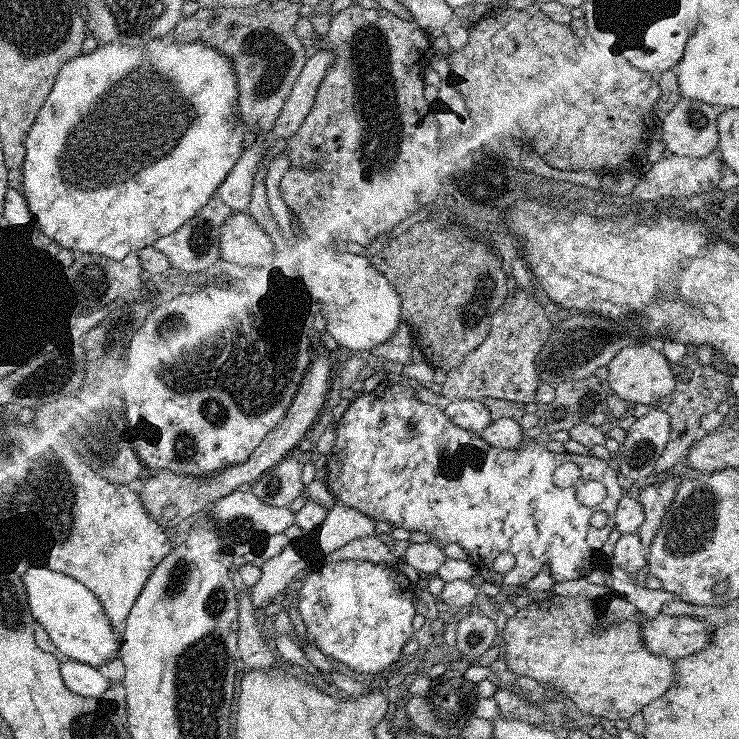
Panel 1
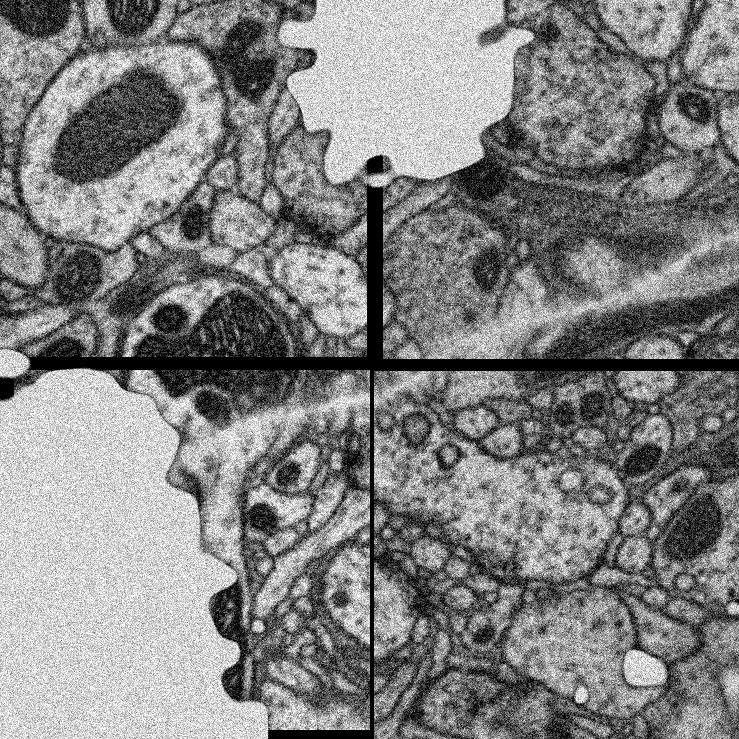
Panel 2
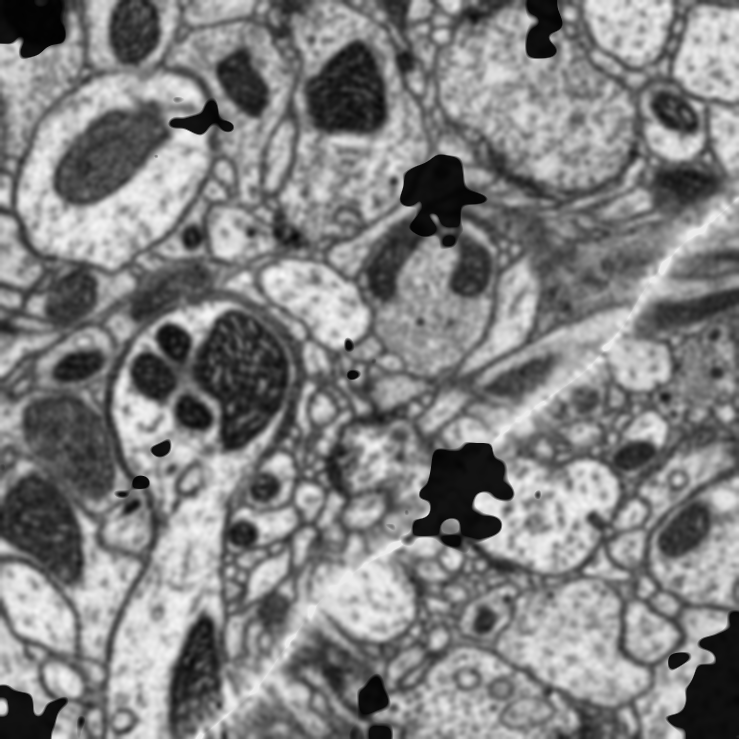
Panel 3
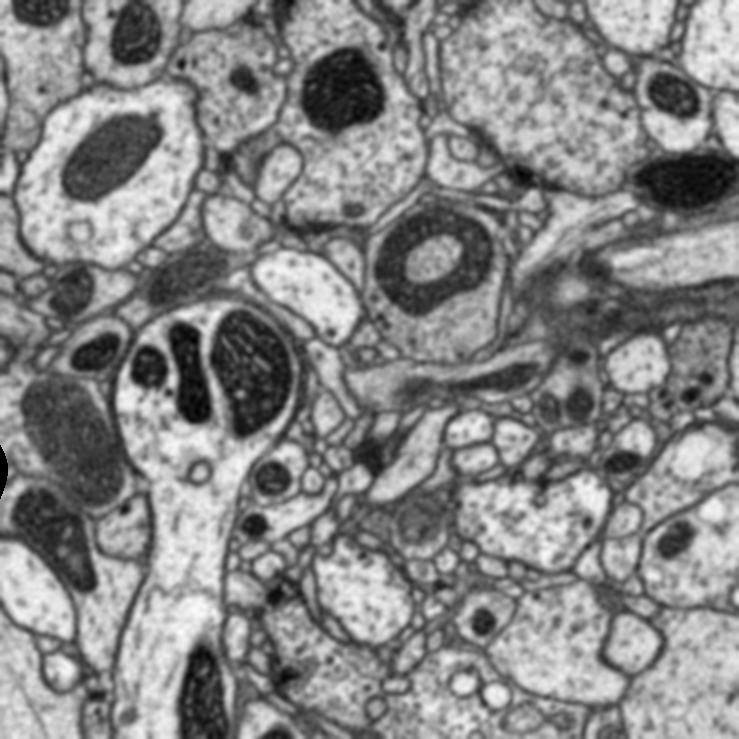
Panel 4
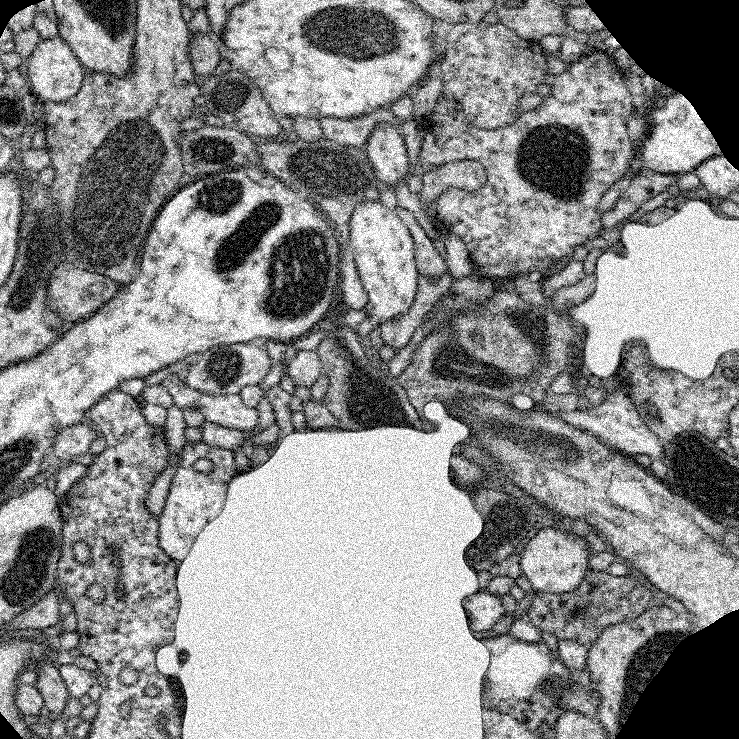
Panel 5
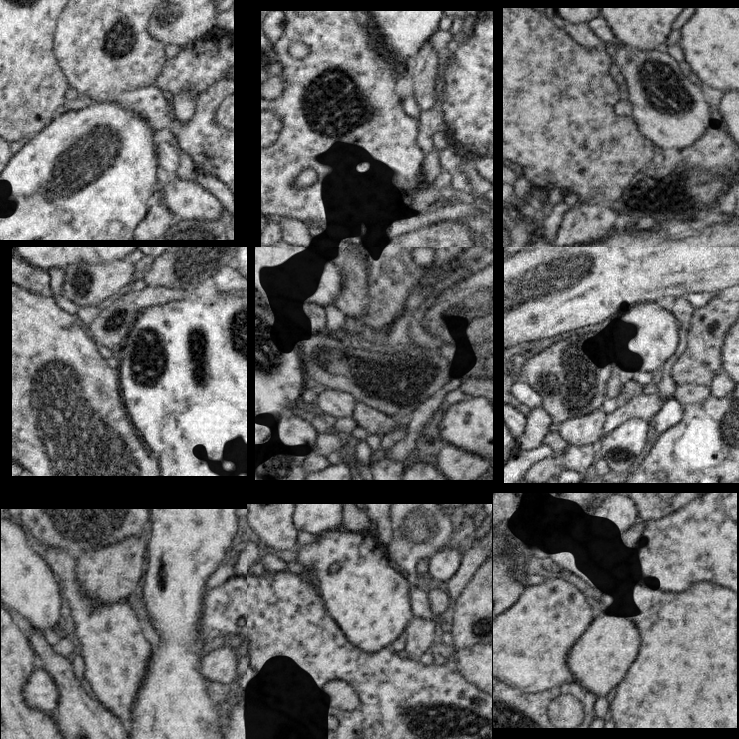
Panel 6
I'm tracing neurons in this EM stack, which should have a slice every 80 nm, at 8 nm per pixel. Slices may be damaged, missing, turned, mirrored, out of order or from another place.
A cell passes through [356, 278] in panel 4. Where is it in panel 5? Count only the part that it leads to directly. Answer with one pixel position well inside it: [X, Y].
[428, 260]

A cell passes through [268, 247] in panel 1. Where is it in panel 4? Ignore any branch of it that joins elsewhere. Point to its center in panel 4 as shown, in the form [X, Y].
[228, 224]

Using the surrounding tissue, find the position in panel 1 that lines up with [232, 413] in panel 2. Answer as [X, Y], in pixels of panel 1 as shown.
[228, 413]

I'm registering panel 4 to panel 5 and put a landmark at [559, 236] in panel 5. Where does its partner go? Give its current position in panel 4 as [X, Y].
[393, 139]

